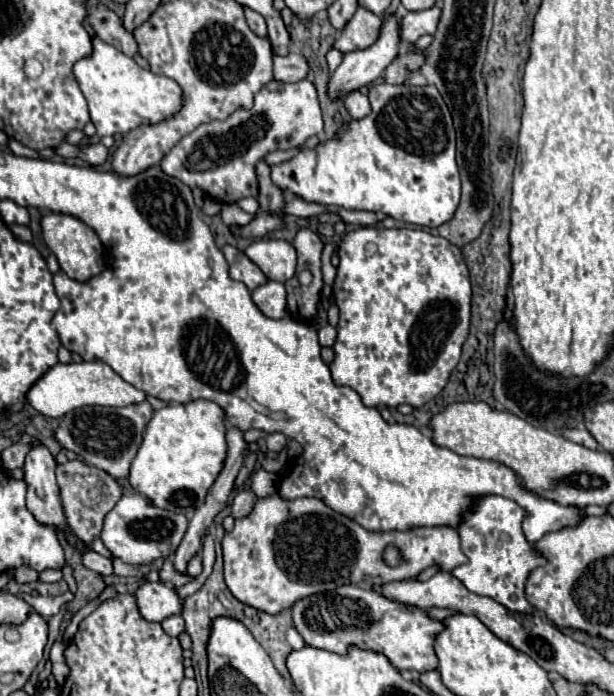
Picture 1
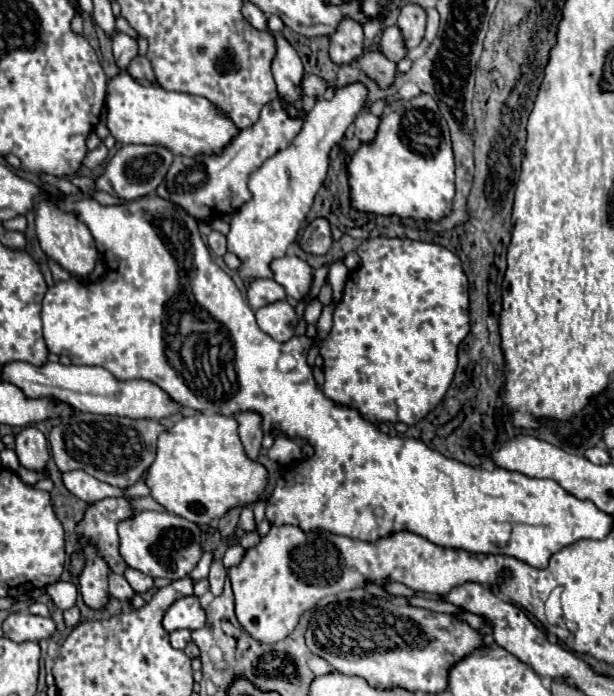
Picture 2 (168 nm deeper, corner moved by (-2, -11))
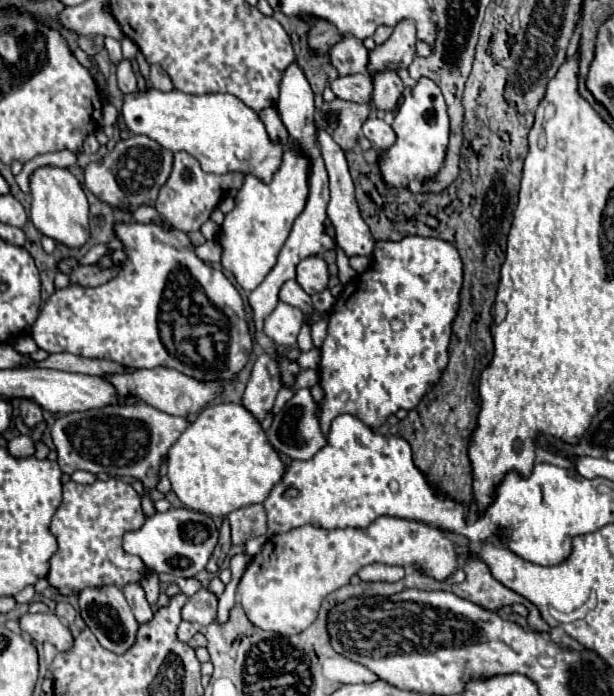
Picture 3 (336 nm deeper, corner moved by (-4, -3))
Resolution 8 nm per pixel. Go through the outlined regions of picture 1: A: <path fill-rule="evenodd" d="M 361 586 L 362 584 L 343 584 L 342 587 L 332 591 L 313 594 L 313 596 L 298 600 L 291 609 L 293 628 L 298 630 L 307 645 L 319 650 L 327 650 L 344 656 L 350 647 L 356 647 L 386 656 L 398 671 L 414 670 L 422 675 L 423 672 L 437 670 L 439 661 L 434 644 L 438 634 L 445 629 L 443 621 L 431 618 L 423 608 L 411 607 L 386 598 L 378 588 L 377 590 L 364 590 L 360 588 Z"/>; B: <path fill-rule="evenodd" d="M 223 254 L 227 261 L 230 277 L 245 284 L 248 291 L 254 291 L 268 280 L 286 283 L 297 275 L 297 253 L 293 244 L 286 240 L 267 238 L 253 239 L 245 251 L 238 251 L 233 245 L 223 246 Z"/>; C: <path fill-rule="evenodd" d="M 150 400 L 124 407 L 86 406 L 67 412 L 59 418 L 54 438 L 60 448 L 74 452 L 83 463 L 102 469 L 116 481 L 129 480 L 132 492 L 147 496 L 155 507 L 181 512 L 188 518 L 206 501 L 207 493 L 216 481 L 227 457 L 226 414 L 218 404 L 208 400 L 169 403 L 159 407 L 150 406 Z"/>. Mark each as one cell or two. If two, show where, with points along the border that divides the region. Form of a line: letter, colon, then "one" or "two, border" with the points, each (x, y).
A: one
B: two, border (243, 253), (257, 265), (268, 279)
C: two, border (155, 408), (142, 433), (141, 444), (131, 460), (128, 479)

